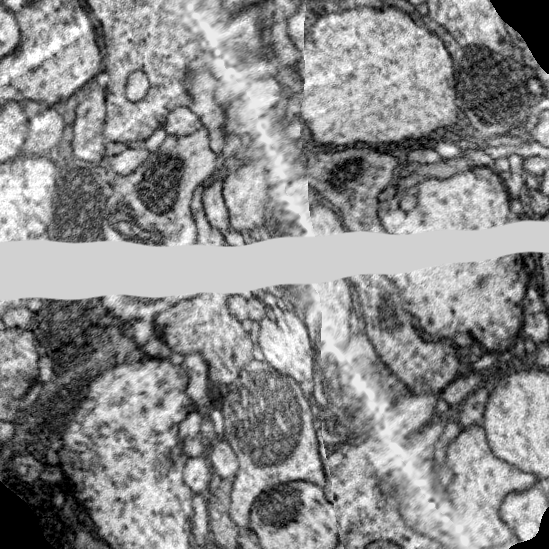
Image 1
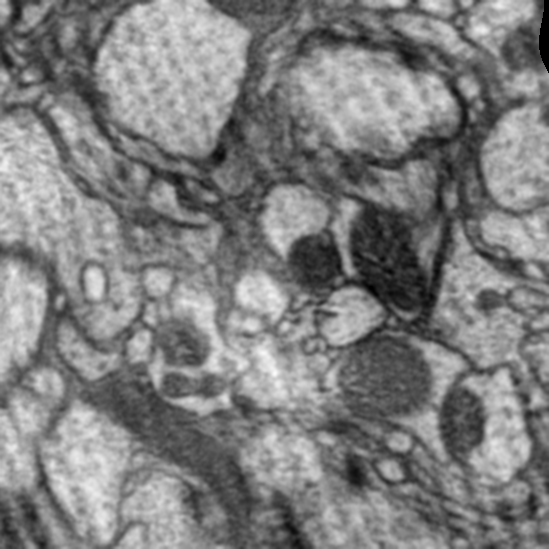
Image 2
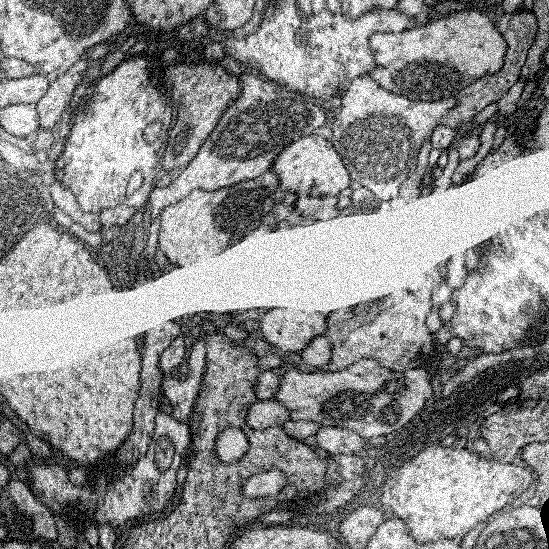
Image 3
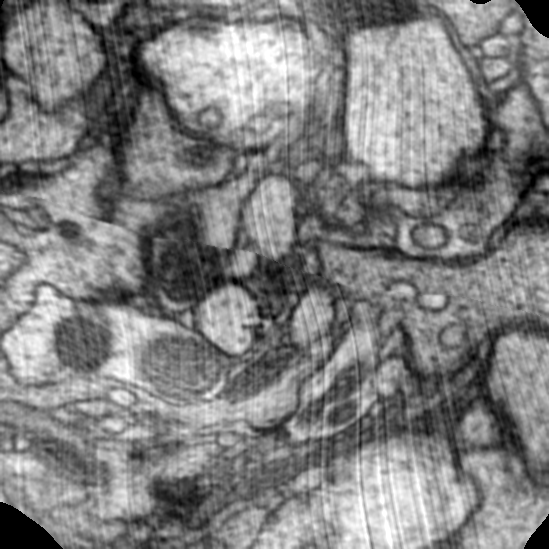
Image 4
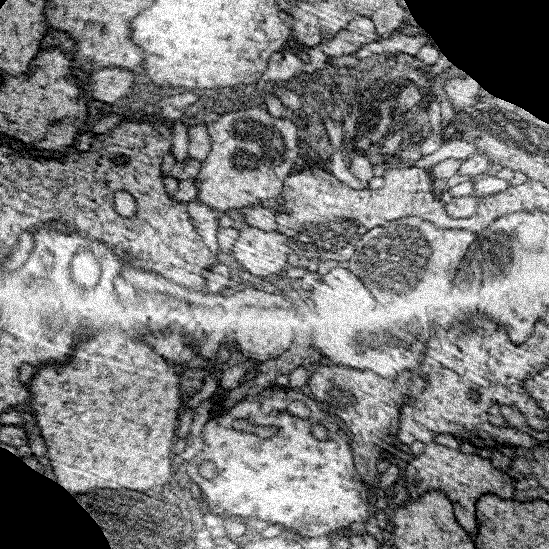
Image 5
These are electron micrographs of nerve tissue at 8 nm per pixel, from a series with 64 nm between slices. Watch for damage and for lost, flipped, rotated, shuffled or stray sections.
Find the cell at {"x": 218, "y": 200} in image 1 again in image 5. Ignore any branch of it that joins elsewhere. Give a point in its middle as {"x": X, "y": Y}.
{"x": 262, "y": 217}

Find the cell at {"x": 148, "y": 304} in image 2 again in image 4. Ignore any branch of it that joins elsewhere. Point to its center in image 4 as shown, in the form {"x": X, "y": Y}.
{"x": 394, "y": 340}

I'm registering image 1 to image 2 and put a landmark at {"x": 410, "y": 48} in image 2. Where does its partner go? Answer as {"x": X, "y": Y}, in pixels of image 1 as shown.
{"x": 533, "y": 262}

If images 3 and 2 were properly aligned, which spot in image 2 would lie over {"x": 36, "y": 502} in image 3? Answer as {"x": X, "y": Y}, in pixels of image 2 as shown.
{"x": 52, "y": 7}

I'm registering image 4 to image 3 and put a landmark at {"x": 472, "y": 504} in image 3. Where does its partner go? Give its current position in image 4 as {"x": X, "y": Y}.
{"x": 400, "y": 538}

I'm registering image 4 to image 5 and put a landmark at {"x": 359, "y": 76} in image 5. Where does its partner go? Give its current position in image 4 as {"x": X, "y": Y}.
{"x": 233, "y": 497}

